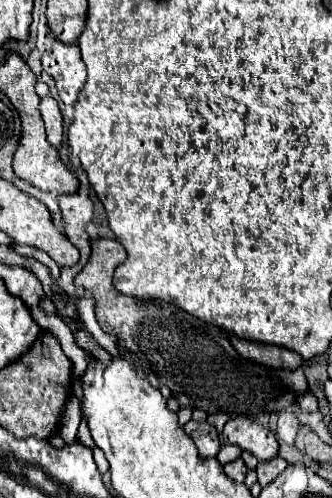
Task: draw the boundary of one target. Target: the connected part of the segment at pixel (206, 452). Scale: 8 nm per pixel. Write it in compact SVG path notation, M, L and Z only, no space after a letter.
M189 420L183 426L183 430L197 444L197 450L199 450L199 456L201 458L213 458L213 456L217 456L221 444L219 444L219 434L217 434L217 428L215 426L207 424L207 422Z

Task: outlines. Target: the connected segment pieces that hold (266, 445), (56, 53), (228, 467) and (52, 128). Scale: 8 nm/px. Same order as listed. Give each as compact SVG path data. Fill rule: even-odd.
M237 416L229 420L223 428L223 438L225 442L235 444L245 452L251 452L259 460L271 460L277 456L275 448L279 448L279 444L273 432L249 416Z
M55 40L53 46L43 52L41 64L43 70L53 76L63 104L69 108L75 106L85 84L85 64L81 62L81 48L77 44L63 44Z
M241 458L225 464L223 470L225 470L225 474L227 474L229 478L233 478L233 480L237 480L237 482L243 482L243 480L245 480L245 474L247 474L247 466L245 466L245 462L243 462Z
M47 96L41 100L41 116L45 122L45 130L47 130L47 140L59 148L61 140L63 140L63 118L61 118L61 110L57 106L57 102Z

